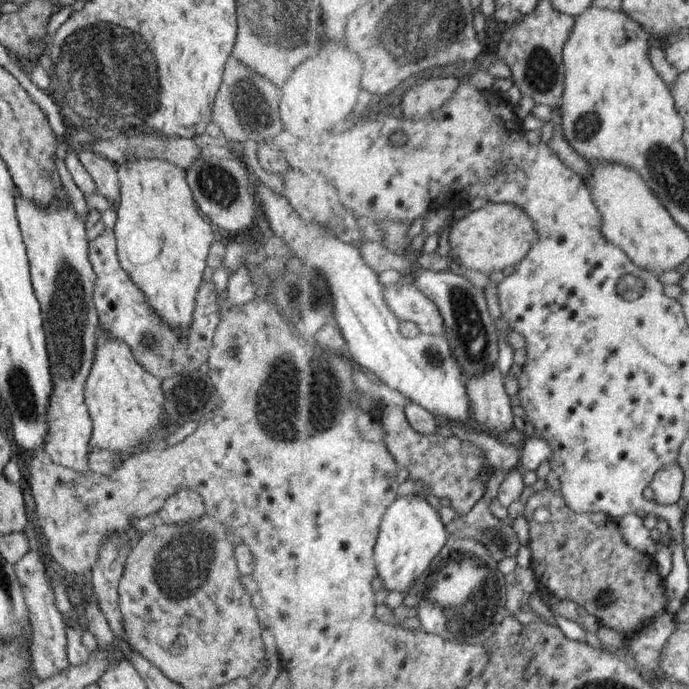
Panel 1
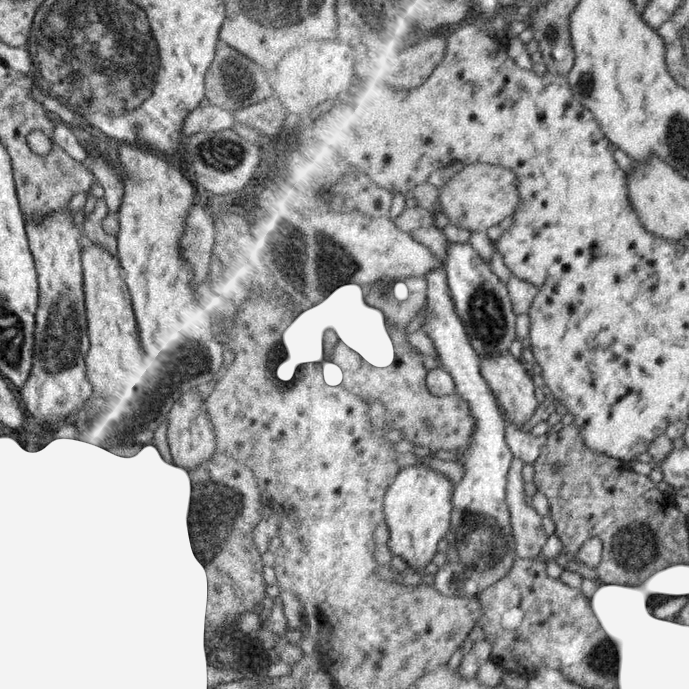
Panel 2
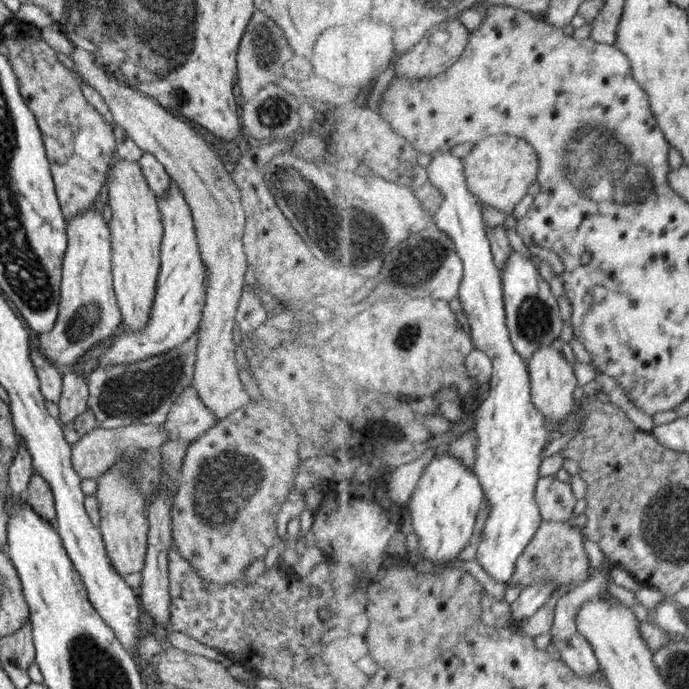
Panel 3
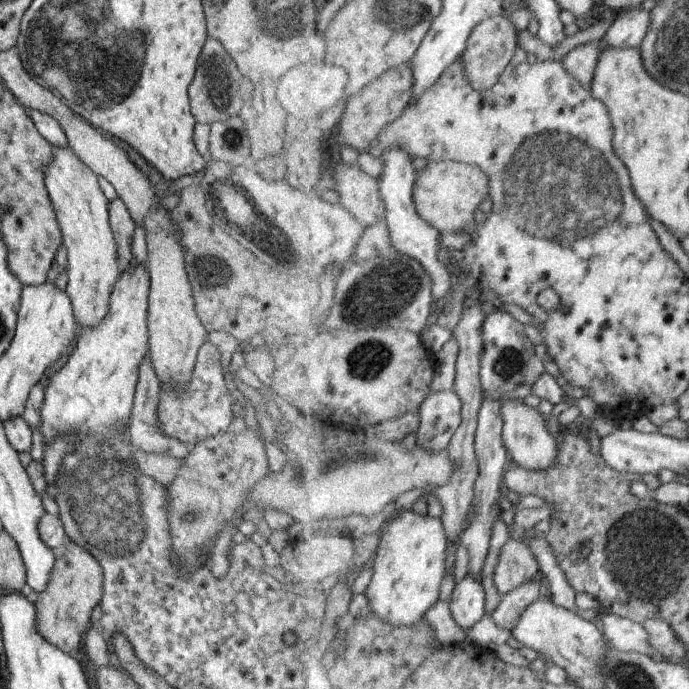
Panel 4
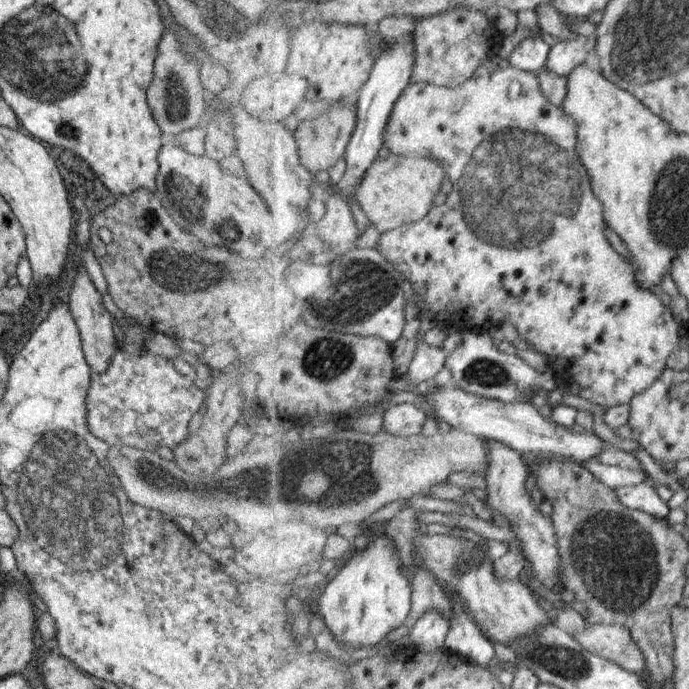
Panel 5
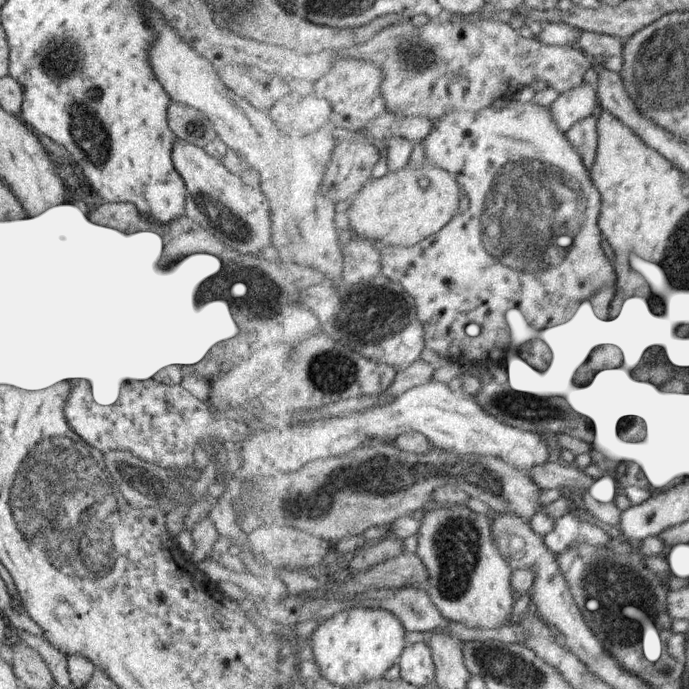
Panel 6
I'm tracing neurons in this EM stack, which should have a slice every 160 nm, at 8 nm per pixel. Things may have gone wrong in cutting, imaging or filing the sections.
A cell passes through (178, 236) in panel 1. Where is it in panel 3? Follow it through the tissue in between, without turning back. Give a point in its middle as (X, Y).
(182, 283)

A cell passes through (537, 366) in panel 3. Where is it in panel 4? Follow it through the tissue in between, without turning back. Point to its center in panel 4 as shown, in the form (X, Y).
(525, 431)

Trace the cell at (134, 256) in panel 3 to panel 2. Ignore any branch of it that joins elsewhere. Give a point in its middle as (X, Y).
(114, 364)

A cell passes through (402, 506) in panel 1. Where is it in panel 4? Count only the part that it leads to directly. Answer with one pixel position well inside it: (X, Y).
(409, 565)

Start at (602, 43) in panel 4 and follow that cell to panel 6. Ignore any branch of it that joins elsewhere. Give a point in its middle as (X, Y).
(578, 105)

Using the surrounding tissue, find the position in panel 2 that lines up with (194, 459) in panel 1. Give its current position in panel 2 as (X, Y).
(203, 424)

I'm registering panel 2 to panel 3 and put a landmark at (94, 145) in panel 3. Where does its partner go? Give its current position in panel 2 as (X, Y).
(54, 183)

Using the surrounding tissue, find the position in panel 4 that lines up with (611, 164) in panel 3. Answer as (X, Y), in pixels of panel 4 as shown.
(573, 192)

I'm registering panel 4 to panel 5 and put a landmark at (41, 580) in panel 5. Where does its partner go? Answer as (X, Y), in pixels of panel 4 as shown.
(76, 576)

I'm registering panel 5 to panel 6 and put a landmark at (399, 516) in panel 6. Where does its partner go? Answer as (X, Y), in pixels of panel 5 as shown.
(398, 495)

